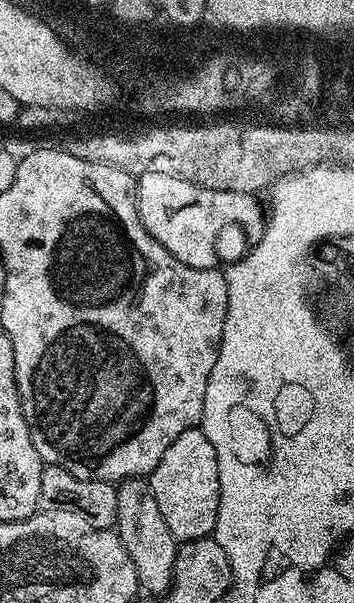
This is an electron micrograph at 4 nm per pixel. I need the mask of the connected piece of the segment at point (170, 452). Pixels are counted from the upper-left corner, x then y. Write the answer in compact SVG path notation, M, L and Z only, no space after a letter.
M193 428L182 432L182 436L178 436L170 448L166 448L166 456L158 460L158 468L154 468L146 481L152 489L154 500L158 500L162 520L166 520L166 528L170 528L177 543L207 538L215 531L220 499L218 452L214 452L214 444L206 440L203 429Z

